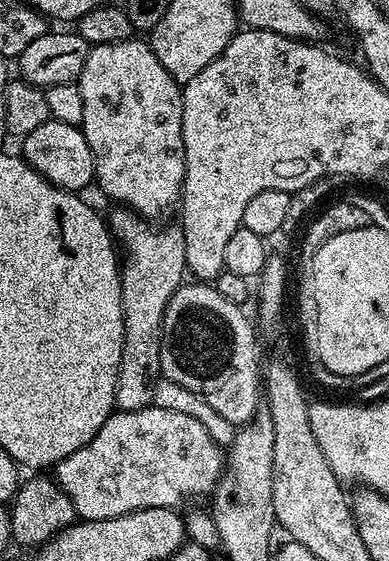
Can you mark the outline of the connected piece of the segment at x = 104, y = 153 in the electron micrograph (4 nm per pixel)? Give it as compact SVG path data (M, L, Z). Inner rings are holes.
M133 37L126 41L118 41L114 45L89 46L86 65L82 65L82 73L78 80L78 86L82 93L82 121L80 127L83 130L86 141L92 150L94 165L96 166L95 182L116 202L123 205L127 210L135 211L143 215L149 221L156 221L159 215L167 213L171 207L175 208L180 202L180 192L184 189L184 142L182 141L182 113L184 112L184 97L181 84L176 82L175 77L166 70L162 61L152 51L151 42Z

